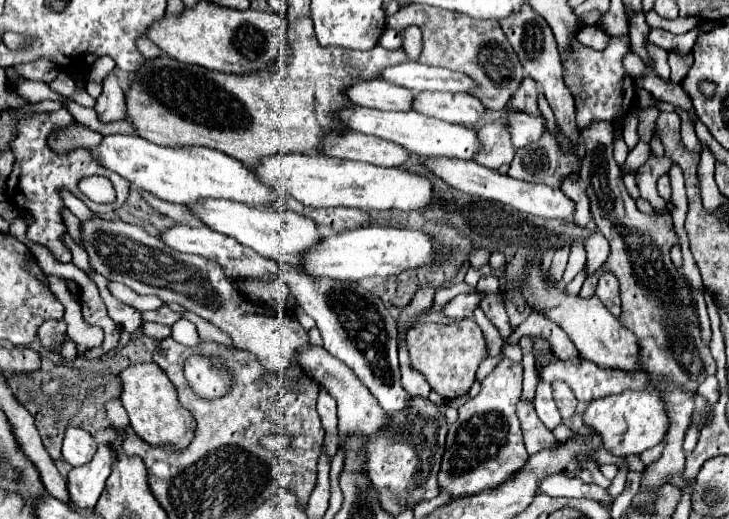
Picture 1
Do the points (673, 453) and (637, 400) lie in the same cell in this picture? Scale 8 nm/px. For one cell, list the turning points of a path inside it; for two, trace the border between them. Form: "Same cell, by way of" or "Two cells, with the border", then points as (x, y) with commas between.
Two cells, with the border (659, 389), (659, 392), (662, 393), (662, 395), (664, 396), (664, 401), (666, 402), (667, 416), (670, 418), (670, 428), (667, 430), (665, 441)

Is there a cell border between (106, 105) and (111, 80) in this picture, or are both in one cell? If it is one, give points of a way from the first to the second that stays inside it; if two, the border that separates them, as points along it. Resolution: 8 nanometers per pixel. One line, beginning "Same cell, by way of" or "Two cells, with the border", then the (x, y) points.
Same cell, by way of (110, 104)

